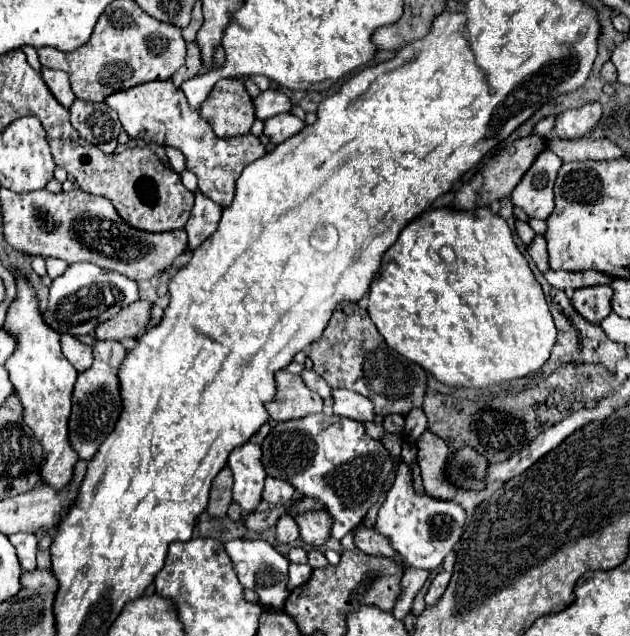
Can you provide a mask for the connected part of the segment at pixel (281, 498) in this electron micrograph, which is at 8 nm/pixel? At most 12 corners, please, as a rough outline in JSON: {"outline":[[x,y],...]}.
{"outline":[[276,478],[264,480],[262,500],[276,506],[294,498],[294,488]]}

